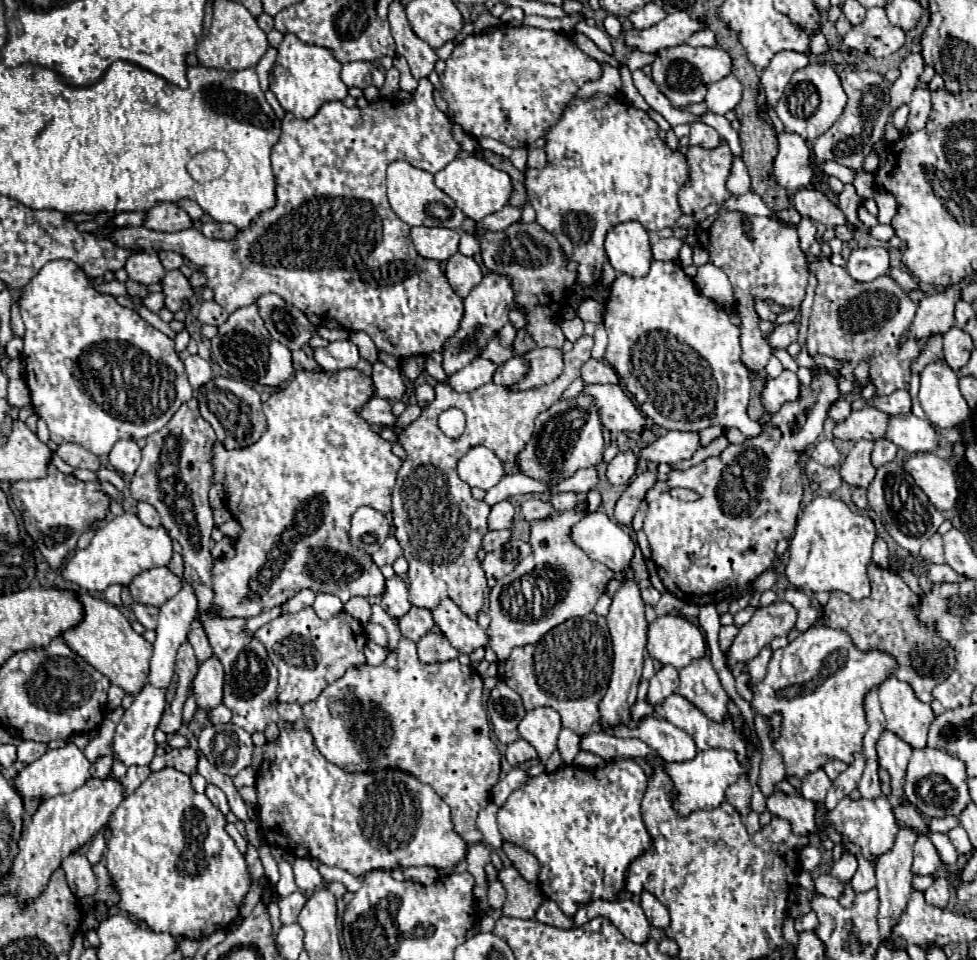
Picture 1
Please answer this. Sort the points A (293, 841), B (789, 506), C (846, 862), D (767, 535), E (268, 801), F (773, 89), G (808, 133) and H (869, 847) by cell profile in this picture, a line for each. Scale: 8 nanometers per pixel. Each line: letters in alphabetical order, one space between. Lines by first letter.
A E
B D
C
F
G
H

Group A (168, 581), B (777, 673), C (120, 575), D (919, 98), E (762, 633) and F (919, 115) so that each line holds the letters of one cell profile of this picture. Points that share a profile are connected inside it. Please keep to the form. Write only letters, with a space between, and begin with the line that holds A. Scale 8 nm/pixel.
A
B
C
D F
E

